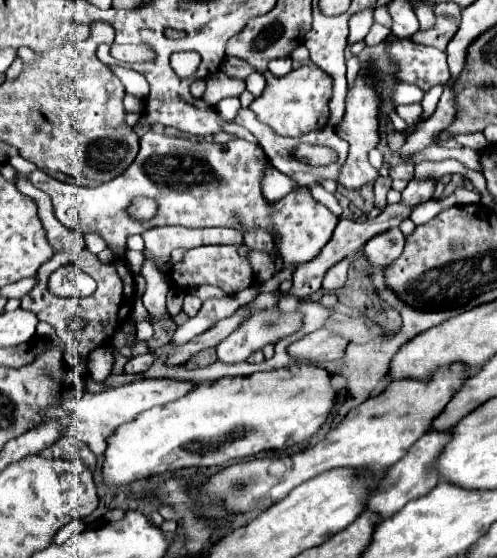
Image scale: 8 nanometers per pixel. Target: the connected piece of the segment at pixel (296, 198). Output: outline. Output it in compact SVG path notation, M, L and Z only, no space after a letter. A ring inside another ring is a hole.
M146 132L140 138L140 152L138 152L136 160L128 166L128 170L124 170L118 178L114 178L110 182L104 182L94 188L84 188L78 184L60 182L42 170L32 172L30 180L36 188L40 188L42 192L46 192L52 198L54 214L60 220L60 224L64 224L66 228L76 230L80 234L96 232L96 234L104 236L108 240L106 242L108 248L114 250L116 256L120 256L120 258L126 256L126 252L128 252L128 246L126 246L128 236L142 234L154 226L184 226L184 228L226 226L226 228L236 228L240 232L246 232L252 228L264 228L274 238L274 244L280 250L284 268L306 264L306 262L314 260L320 254L320 250L326 246L326 242L330 240L330 236L338 224L338 216L334 216L324 204L316 202L306 186L298 186L296 190L288 192L284 198L270 202L262 194L262 180L264 180L268 164L270 162L258 144L250 144L240 138L232 138L228 144L216 144L216 142L208 142L208 140L174 138L174 136L164 136L164 134L156 134L156 132ZM132 196L154 198L160 204L156 218L150 222L128 220L128 216L124 214L124 206L128 206Z

